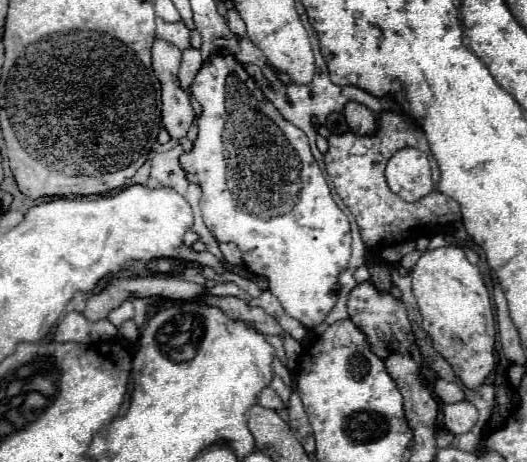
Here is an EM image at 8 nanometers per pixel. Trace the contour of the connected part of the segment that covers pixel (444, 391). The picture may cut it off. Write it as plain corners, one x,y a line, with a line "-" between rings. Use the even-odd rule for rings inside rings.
436,379
434,383
434,393
442,403
458,403
464,401
464,393
456,383
448,383
444,379

